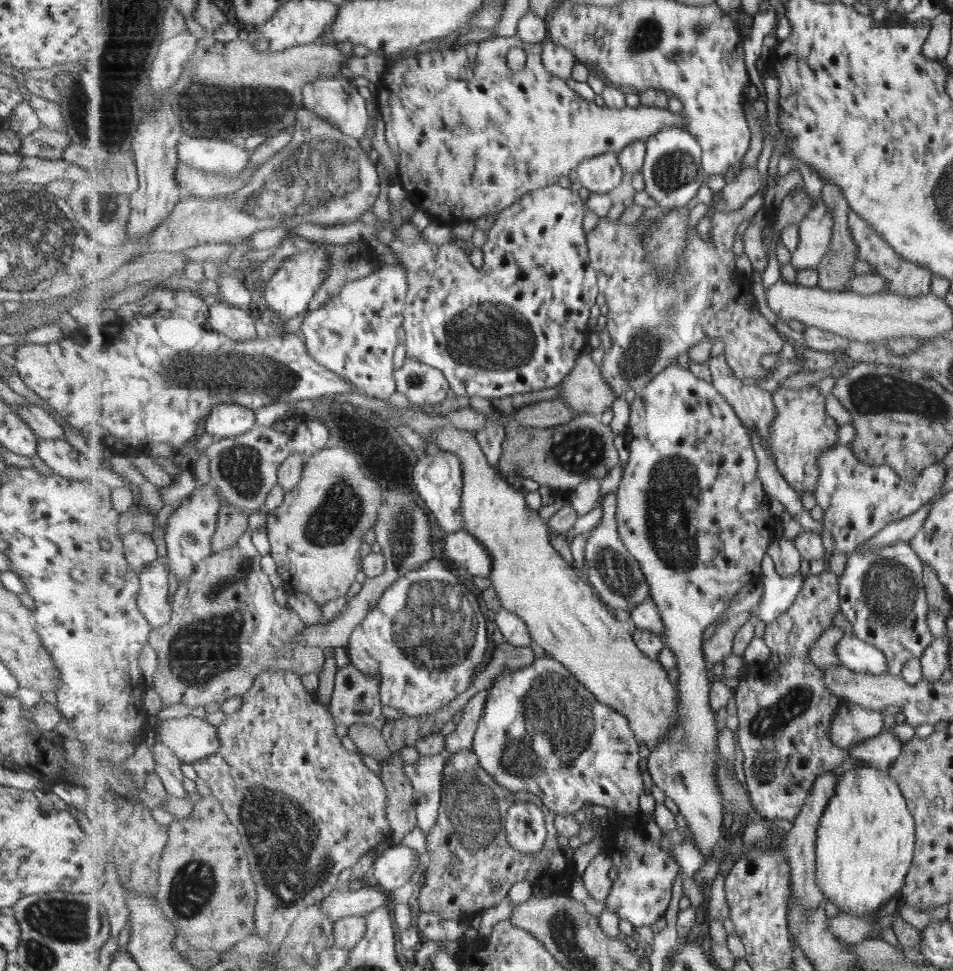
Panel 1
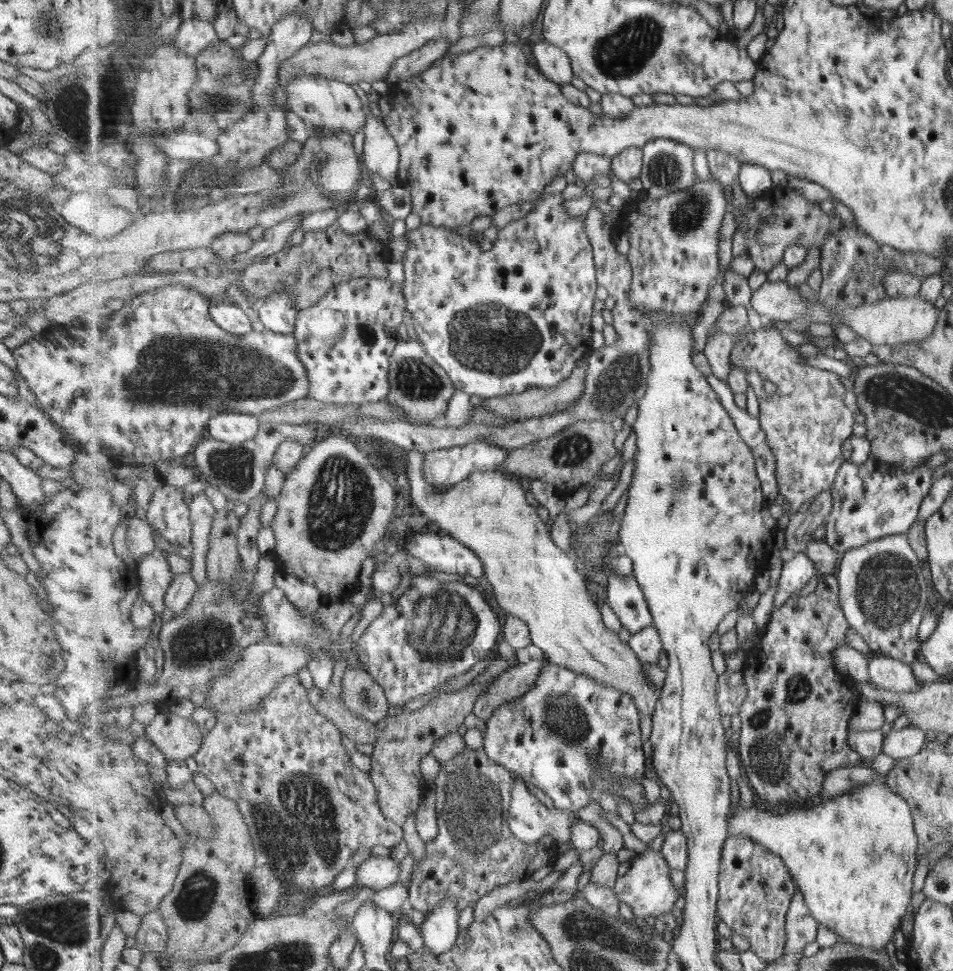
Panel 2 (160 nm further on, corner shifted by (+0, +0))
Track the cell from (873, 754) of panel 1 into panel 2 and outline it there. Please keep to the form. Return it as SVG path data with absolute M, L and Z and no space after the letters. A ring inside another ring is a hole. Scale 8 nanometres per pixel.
M915 725L892 730L884 738L883 752L894 759L909 758L919 754L927 743L925 731Z

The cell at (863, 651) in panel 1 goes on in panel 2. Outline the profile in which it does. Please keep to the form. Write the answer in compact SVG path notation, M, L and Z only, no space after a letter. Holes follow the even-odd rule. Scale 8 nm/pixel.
M874 650L874 656L869 661L869 672L871 676L871 682L885 688L892 690L893 692L913 692L921 687L921 683L917 680L913 668L910 664L905 664L900 660L885 656L878 651Z

